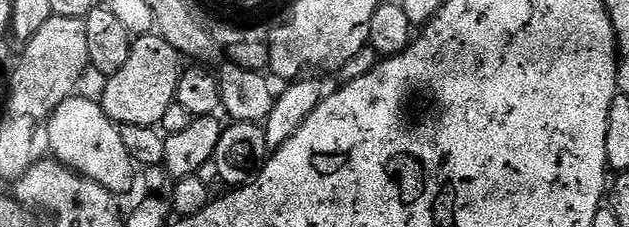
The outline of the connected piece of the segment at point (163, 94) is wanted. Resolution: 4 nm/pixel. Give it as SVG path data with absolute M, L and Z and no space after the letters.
M152 32L136 37L131 43L129 60L125 60L121 72L106 79L107 87L103 90L101 105L112 122L125 126L158 127L163 121L165 112L169 112L175 100L177 84L181 73L181 55Z

